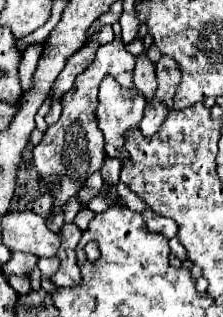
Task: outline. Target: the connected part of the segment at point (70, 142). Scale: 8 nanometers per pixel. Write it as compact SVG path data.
M115 36L113 42L103 44L97 50L97 56L93 64L83 70L77 78L75 84L69 92L63 94L61 98L61 118L57 124L49 126L47 132L43 134L43 140L39 146L33 148L33 164L39 172L41 184L49 190L53 196L53 210L49 214L49 222L53 222L57 216L63 214L65 204L69 198L73 198L87 182L87 178L95 172L101 170L103 160L105 160L105 150L103 150L103 134L99 132L97 120L95 120L95 96L99 90L99 82L103 76L113 76L123 88L133 88L133 70L135 70L135 56L125 50L125 42L121 36Z

